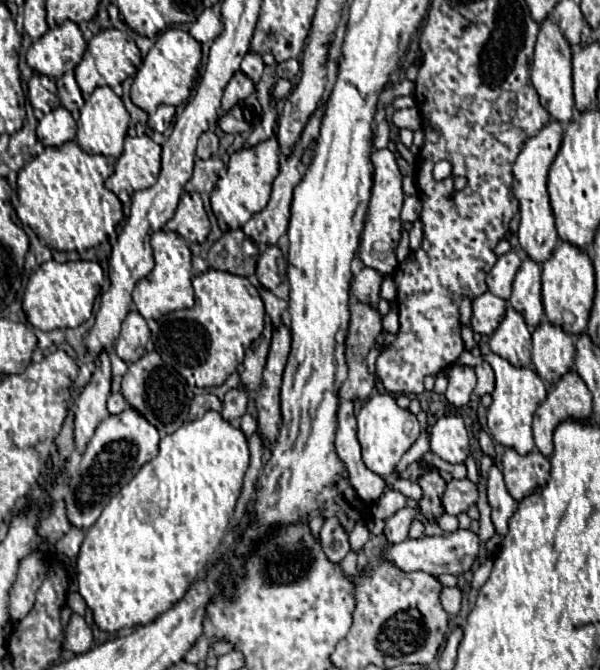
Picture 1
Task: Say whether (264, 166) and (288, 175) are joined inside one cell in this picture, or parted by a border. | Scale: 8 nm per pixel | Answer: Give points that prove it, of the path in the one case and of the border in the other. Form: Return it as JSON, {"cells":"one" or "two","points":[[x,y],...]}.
{"cells":"two","points":[[249,219],[259,210],[263,210],[269,203],[272,185],[275,178],[279,175],[280,163],[283,158]]}

